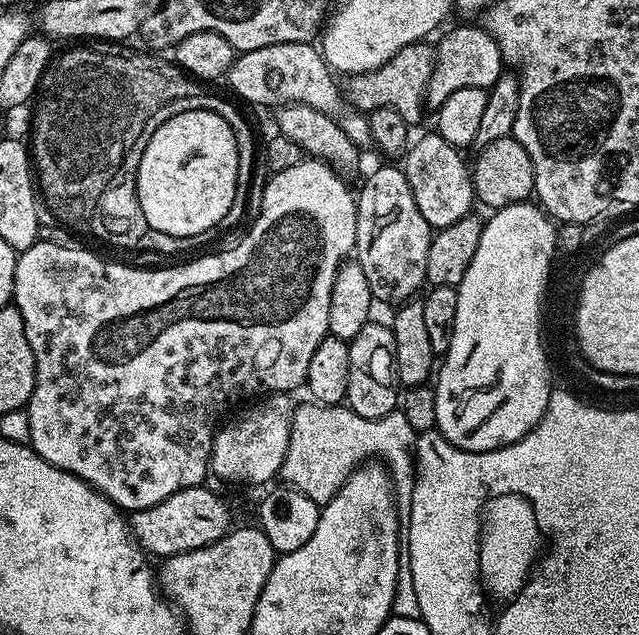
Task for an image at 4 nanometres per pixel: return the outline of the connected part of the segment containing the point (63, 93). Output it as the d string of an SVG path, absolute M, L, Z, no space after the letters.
M105 39L93 43L78 43L66 47L62 54L54 55L39 81L36 100L33 102L34 122L30 125L28 152L36 170L36 185L41 200L46 201L58 225L70 229L82 229L95 220L98 200L104 195L107 181L78 181L78 173L102 173L119 160L129 145L142 140L139 130L150 113L161 114L165 105L194 97L200 88L173 60L153 57L138 49L129 49L129 44Z

